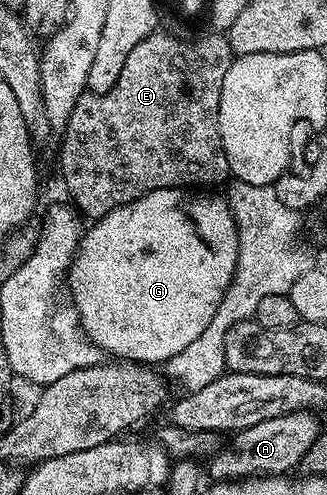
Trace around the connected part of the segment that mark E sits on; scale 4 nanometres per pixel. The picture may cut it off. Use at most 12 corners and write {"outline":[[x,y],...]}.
{"outline":[[153,33],[78,97],[64,187],[95,221],[229,178],[220,33]]}

